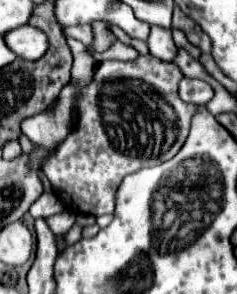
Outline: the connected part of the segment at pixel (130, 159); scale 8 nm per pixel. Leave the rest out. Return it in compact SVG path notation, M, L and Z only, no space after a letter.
M151 54L139 56L137 60L129 62L109 60L97 66L93 80L81 90L81 98L77 102L77 122L73 132L51 156L47 156L41 162L41 168L49 178L53 192L67 204L71 212L93 216L113 214L115 192L127 174L171 160L181 150L191 128L191 118L197 112L193 104L185 104L177 94L181 78L183 74L175 64L161 62Z

